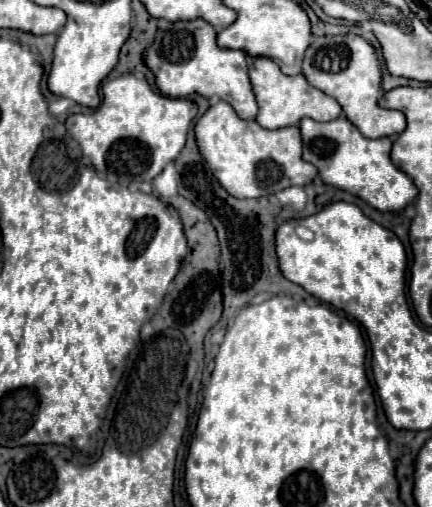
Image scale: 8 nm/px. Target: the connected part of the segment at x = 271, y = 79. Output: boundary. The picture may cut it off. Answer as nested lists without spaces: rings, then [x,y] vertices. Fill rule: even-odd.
[[[253,58],[249,64],[249,80],[251,80],[255,100],[259,104],[259,114],[255,120],[263,128],[275,130],[285,126],[295,126],[305,116],[313,120],[335,120],[337,116],[341,116],[341,106],[337,104],[335,98],[309,86],[303,74],[297,76],[283,74],[271,58]]]

